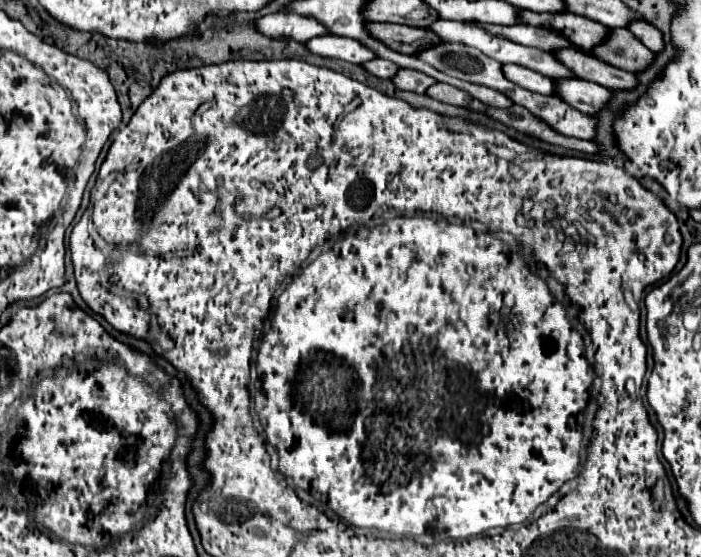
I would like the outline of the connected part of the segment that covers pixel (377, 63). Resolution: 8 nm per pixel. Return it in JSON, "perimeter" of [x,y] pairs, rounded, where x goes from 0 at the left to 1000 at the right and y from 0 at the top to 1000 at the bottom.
{"perimeter":[[[532,106],[532,110],[524,110],[521,117],[515,117],[524,131],[535,135],[535,138],[544,138],[544,142],[558,142],[563,131],[566,131],[566,117],[555,113],[555,110],[546,110],[546,106]]]}

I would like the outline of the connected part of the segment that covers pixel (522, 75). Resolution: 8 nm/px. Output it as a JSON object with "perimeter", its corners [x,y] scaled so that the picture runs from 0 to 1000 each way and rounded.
{"perimeter":[[[715,117],[715,127],[726,145],[732,145],[735,153],[743,153],[746,160],[755,160],[755,163],[772,167],[772,171],[789,167],[789,142],[786,138],[775,138],[772,131],[763,131],[752,120],[743,120],[743,117]]]}

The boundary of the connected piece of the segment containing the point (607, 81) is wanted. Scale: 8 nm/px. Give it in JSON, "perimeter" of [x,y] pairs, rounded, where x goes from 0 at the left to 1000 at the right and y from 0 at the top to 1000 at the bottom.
{"perimeter":[[[803,84],[800,92],[786,92],[792,106],[800,106],[800,113],[823,138],[835,145],[854,149],[866,160],[900,160],[906,156],[909,142],[903,131],[894,131],[889,124],[880,124],[857,106],[849,106],[846,99],[837,99],[820,84]]]}

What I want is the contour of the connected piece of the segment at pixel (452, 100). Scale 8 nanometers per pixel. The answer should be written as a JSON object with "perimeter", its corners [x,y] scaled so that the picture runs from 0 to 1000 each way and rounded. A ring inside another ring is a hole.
{"perimeter":[[[621,149],[618,156],[609,160],[609,171],[615,178],[623,178],[629,185],[641,185],[649,192],[669,192],[675,181],[669,171],[663,171],[663,163],[655,163],[643,153],[635,153],[635,149]]]}

